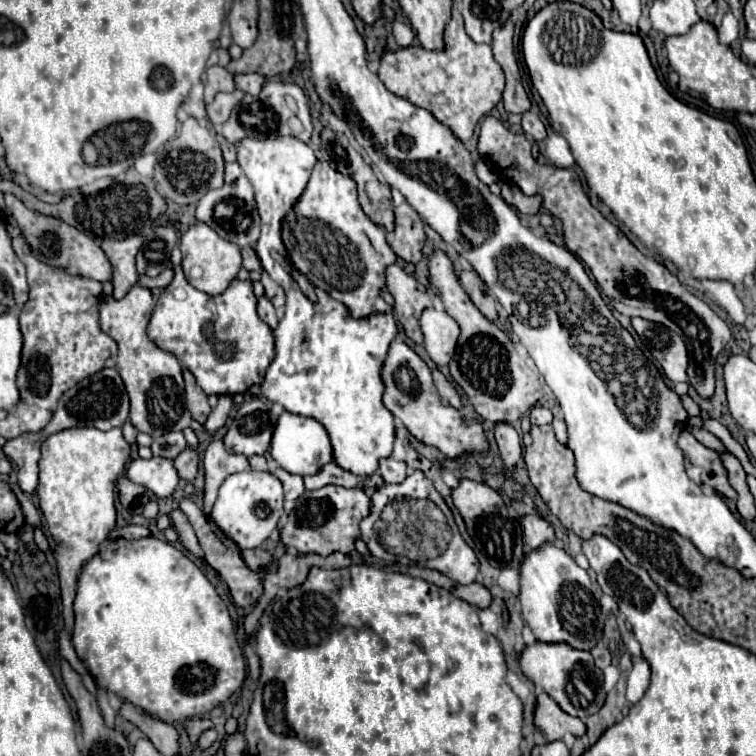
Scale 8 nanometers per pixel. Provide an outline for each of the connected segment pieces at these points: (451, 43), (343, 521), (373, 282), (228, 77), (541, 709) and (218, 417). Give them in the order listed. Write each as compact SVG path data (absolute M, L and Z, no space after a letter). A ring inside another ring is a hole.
M455 5L451 21L444 31L445 49L427 51L423 47L405 47L395 53L385 53L381 57L379 79L385 87L409 99L413 105L427 109L453 131L453 135L467 143L475 131L475 125L485 117L499 101L505 89L505 77L497 61L493 59L489 45L477 45L466 33L463 17Z
M327 485L319 491L307 491L297 499L295 509L287 515L287 523L281 529L281 543L293 547L297 555L315 553L327 557L335 551L351 555L355 551L355 541L359 539L359 523L369 515L369 497L361 487L345 489L337 485Z
M319 161L315 165L305 193L283 223L283 241L291 253L287 269L307 297L313 299L313 287L321 287L333 299L347 305L353 317L393 311L383 301L381 291L385 289L385 269L395 263L395 253L385 241L385 231L365 217L357 201L355 181L335 171L329 163ZM311 219L315 219L317 227L309 227Z
M211 67L207 69L207 83L205 83L205 101L211 103L213 97L221 91L229 93L235 89L235 83L233 83L233 75L223 69L223 67Z
M541 693L537 697L537 709L535 709L535 727L545 737L545 741L553 743L557 739L563 739L567 733L575 737L583 737L585 723L577 717L571 717L547 697L547 693Z
M221 395L221 397L219 397L219 403L217 403L217 407L215 407L215 409L211 411L211 415L207 417L205 429L207 429L209 433L215 433L215 431L219 431L219 429L225 425L225 421L227 421L227 415L229 415L231 407L233 407L233 401L231 401L231 397L229 397L229 395Z

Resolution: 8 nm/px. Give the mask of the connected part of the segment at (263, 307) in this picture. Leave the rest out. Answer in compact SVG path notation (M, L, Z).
M261 297L259 299L259 305L257 305L257 313L259 313L259 317L271 327L271 329L275 329L277 327L277 317L275 317L275 307L271 305L271 301L267 299L267 297Z

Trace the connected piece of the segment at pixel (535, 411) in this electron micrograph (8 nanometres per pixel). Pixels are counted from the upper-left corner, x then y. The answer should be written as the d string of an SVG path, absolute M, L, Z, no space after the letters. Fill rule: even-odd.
M535 405L531 409L531 423L533 425L545 425L545 423L551 423L551 421L553 421L553 413L547 407Z

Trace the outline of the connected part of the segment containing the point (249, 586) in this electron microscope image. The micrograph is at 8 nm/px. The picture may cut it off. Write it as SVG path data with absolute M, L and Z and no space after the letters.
M183 499L183 501L179 503L179 509L187 515L189 523L193 525L193 529L195 529L195 533L197 533L197 539L199 539L203 551L205 551L205 561L207 561L215 571L219 571L221 579L227 583L227 587L229 587L229 591L231 591L231 595L233 595L235 605L241 607L241 609L247 609L247 607L255 605L257 599L259 599L261 593L263 593L261 577L259 577L259 573L255 573L255 571L251 571L251 569L247 567L247 563L245 563L243 557L241 557L239 547L235 545L235 541L231 541L209 517L205 517L203 511L201 511L191 499Z

